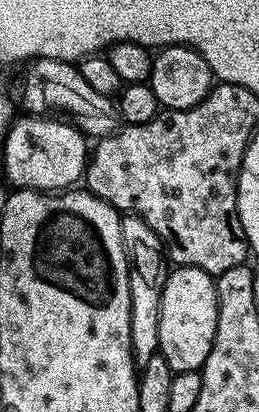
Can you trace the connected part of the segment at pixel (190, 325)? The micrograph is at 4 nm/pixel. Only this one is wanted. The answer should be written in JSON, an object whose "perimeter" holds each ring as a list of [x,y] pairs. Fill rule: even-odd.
{"perimeter":[[[179,266],[166,275],[164,292],[160,300],[160,344],[158,349],[168,360],[175,374],[189,370],[201,371],[208,352],[216,340],[218,297],[214,287],[215,275],[200,268]]]}

